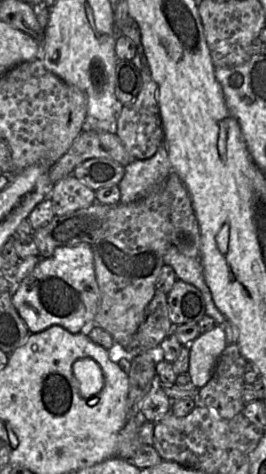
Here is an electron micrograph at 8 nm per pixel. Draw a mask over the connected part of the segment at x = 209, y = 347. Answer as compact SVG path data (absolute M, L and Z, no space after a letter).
M224 323L201 333L193 340L190 345L188 373L196 388L203 387L210 380L226 346Z

